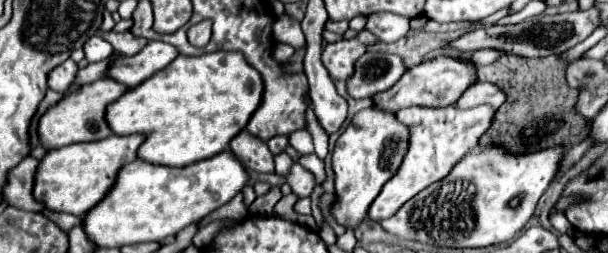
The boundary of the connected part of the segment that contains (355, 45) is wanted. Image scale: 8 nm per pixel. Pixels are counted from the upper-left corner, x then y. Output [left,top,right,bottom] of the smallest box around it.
[321,30,374,82]

